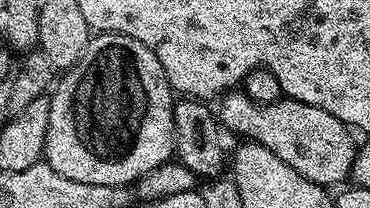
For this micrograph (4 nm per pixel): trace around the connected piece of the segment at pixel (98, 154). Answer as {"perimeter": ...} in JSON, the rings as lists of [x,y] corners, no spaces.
{"perimeter":[[[98,33],[90,37],[76,64],[60,75],[49,98],[51,124],[47,128],[44,161],[59,176],[80,180],[82,184],[129,186],[136,183],[138,178],[174,157],[174,101],[175,94],[163,72],[163,64],[159,64],[151,48],[126,34]]]}

